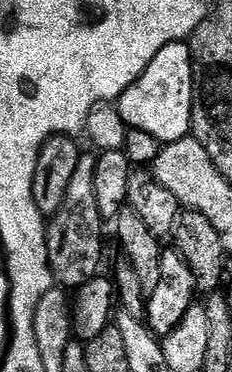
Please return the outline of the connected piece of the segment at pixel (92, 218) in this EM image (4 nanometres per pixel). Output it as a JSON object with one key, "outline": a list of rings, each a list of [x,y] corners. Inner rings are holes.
{"outline":[[[80,154],[77,169],[69,180],[65,201],[47,223],[47,263],[51,266],[52,280],[63,289],[74,289],[96,278],[103,263],[105,221],[97,209],[97,192],[93,190],[95,160],[94,154]]]}

